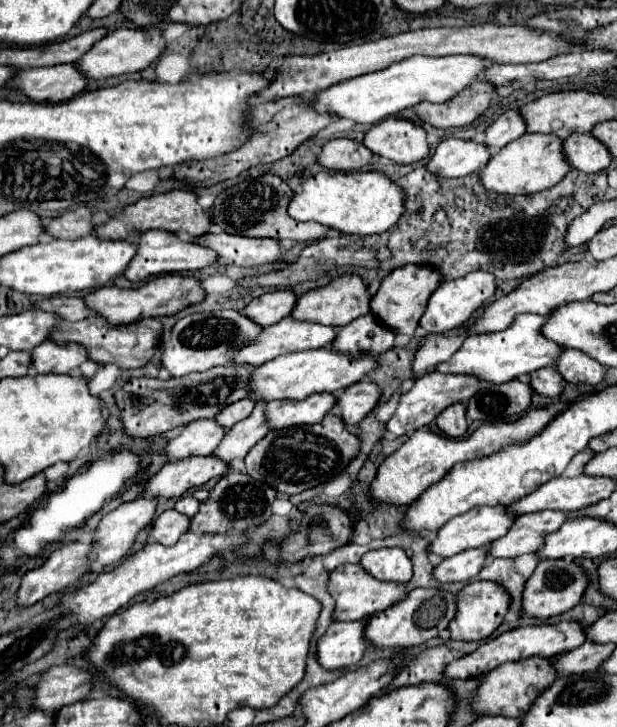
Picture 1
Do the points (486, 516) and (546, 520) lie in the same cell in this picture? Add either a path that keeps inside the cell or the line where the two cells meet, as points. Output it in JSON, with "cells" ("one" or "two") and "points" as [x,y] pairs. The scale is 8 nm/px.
{"cells":"two","points":[[489,546],[493,542],[496,542],[498,539],[500,539],[500,537],[506,535],[506,533],[513,527],[514,521],[516,520],[517,516]]}

